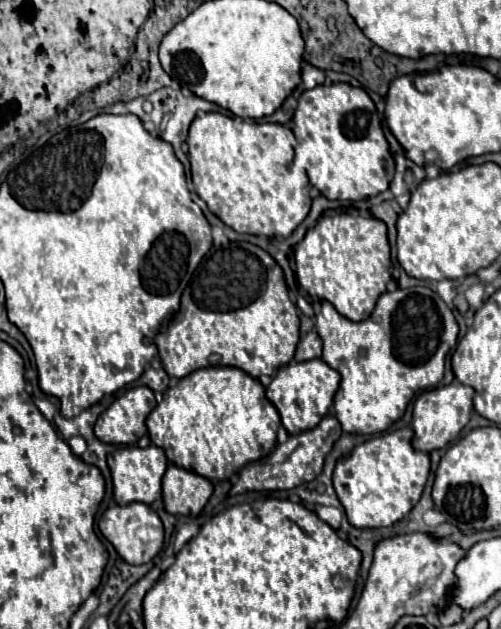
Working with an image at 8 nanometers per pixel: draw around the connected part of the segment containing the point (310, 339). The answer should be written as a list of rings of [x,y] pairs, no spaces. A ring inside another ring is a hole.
[[[312,330],[300,338],[294,358],[300,362],[300,360],[312,360],[312,358],[320,358],[320,356],[322,356],[322,340]]]

